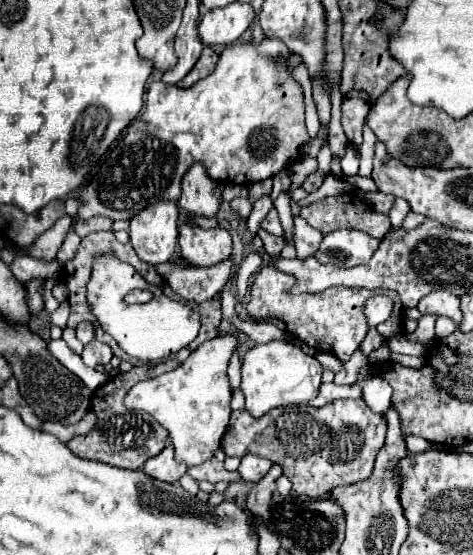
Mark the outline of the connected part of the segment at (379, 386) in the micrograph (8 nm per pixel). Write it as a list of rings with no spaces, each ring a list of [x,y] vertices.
[[[365,366],[359,374],[357,380],[363,386],[363,400],[365,404],[375,412],[375,414],[385,414],[391,408],[391,386],[387,386],[387,382],[383,382],[383,378],[375,378],[371,374],[371,368]]]

